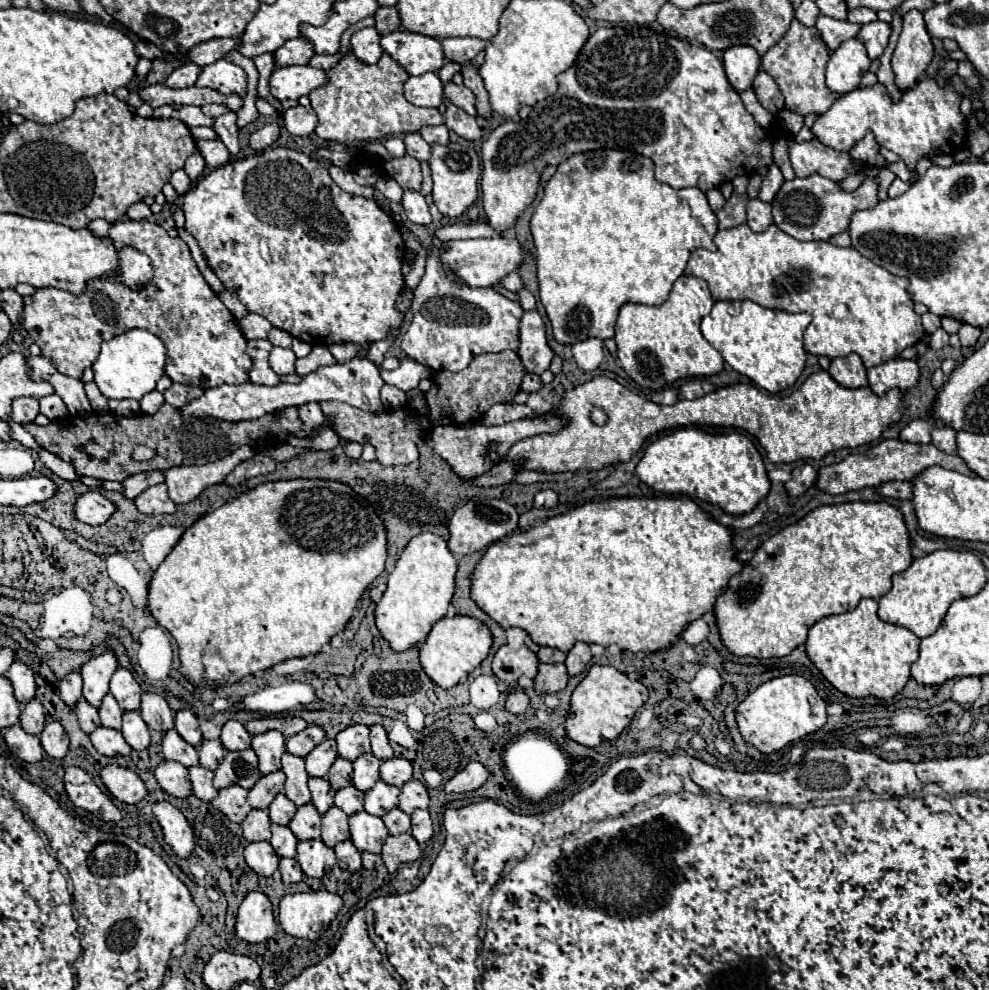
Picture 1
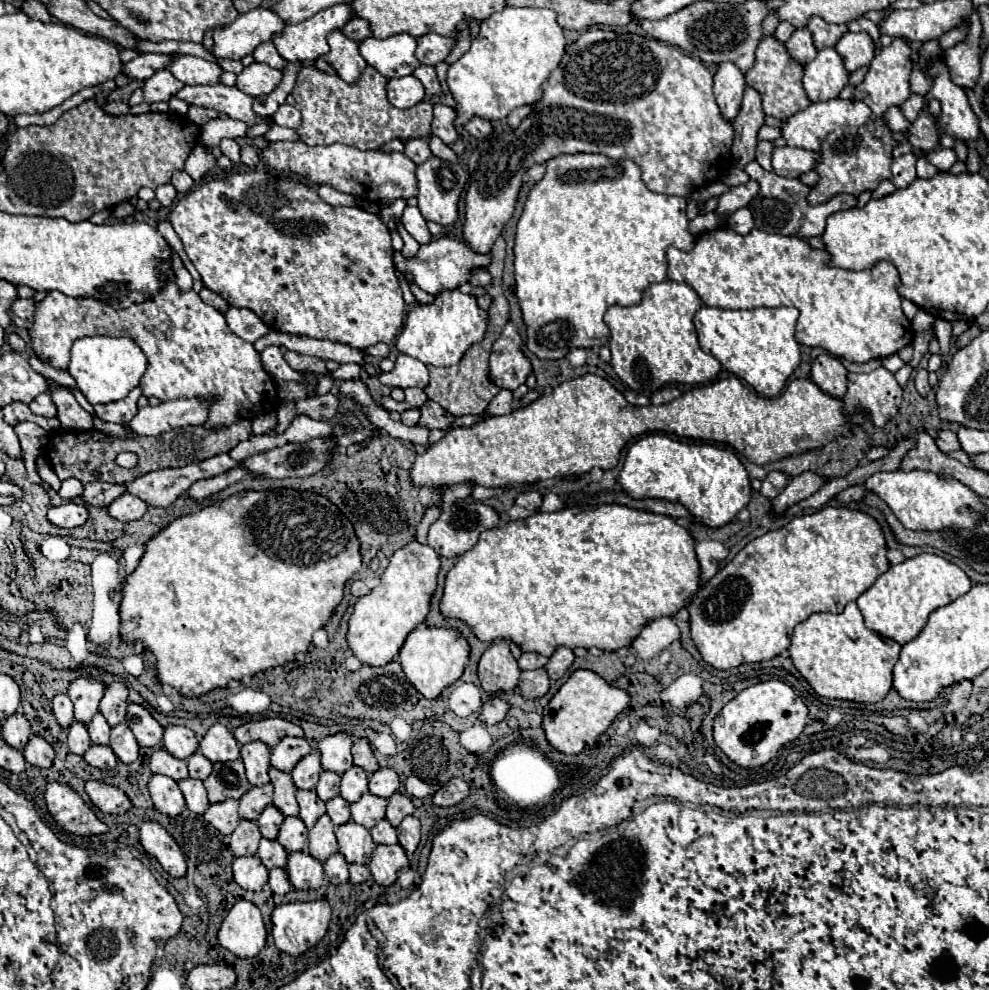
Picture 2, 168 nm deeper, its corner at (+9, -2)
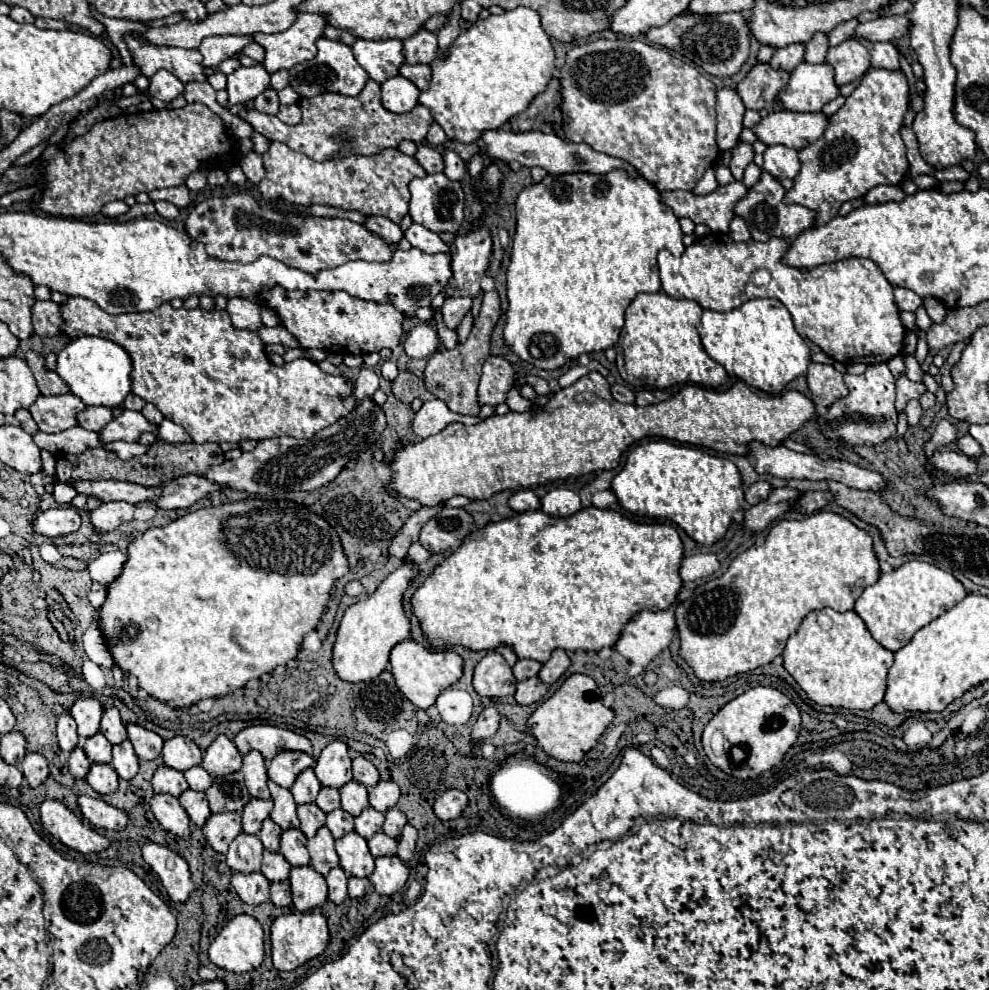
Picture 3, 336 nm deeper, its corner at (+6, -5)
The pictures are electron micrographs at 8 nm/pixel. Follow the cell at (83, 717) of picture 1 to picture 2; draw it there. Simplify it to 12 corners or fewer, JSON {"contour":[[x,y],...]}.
{"contour":[[84,724],[68,728],[70,752],[84,756],[90,748],[90,736]]}

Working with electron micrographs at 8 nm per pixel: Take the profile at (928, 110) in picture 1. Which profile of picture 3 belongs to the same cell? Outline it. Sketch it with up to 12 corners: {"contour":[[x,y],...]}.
{"contour":[[769,113],[753,129],[765,145],[803,149],[827,129],[825,113]]}

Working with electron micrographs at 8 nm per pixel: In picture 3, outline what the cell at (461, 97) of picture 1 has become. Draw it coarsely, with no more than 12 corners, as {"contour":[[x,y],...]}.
{"contour":[[403,65],[399,71],[421,91],[431,81],[429,65]]}

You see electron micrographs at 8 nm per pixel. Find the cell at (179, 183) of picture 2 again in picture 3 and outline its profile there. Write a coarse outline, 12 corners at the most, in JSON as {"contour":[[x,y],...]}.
{"contour":[[187,185],[159,191],[159,199],[175,203],[179,209],[191,203]]}

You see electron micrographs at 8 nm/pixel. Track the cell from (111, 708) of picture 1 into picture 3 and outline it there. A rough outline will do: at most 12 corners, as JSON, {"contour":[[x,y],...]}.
{"contour":[[101,731],[83,741],[93,763],[111,763],[111,743]]}

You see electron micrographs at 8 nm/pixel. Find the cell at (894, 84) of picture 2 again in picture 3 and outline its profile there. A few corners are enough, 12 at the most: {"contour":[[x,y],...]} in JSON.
{"contour":[[871,67],[783,201],[825,225],[897,185],[909,109],[901,69]]}

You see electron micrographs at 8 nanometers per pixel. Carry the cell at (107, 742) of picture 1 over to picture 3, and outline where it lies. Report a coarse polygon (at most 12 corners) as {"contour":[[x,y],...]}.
{"contour":[[93,763],[87,783],[97,793],[111,793],[119,785],[111,765]]}

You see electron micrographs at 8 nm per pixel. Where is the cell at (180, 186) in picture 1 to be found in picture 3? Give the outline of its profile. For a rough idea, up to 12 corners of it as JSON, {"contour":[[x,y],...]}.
{"contour":[[157,201],[155,209],[165,219],[179,215],[173,203]]}

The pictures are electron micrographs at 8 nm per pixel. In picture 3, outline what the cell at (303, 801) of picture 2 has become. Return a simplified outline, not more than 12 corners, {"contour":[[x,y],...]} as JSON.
{"contour":[[317,803],[297,807],[301,831],[313,837],[325,825],[325,811]]}

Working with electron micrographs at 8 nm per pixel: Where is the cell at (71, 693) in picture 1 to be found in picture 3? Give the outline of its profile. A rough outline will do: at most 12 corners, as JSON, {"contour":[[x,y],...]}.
{"contour":[[71,713],[57,715],[57,743],[61,751],[79,745]]}

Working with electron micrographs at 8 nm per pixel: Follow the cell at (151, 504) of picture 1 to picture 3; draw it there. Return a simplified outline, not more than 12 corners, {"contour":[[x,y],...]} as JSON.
{"contour":[[103,503],[91,511],[97,531],[107,533],[133,521],[135,505]]}

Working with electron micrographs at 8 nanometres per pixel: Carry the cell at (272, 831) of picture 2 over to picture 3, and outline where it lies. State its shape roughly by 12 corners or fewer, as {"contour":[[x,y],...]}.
{"contour":[[265,819],[259,839],[267,851],[279,851],[281,827]]}

